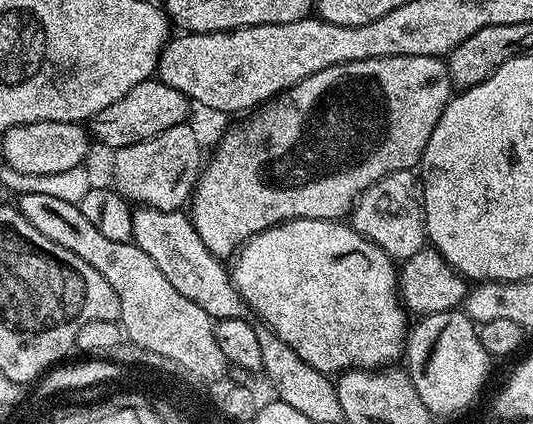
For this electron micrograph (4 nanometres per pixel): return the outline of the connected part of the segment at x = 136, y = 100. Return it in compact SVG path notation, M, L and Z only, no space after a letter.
M151 78L132 86L124 98L112 102L112 106L104 106L88 121L88 132L95 141L107 144L110 150L127 148L136 142L144 142L164 130L177 124L187 123L186 116L192 109L191 101L184 93L168 86L163 80Z

